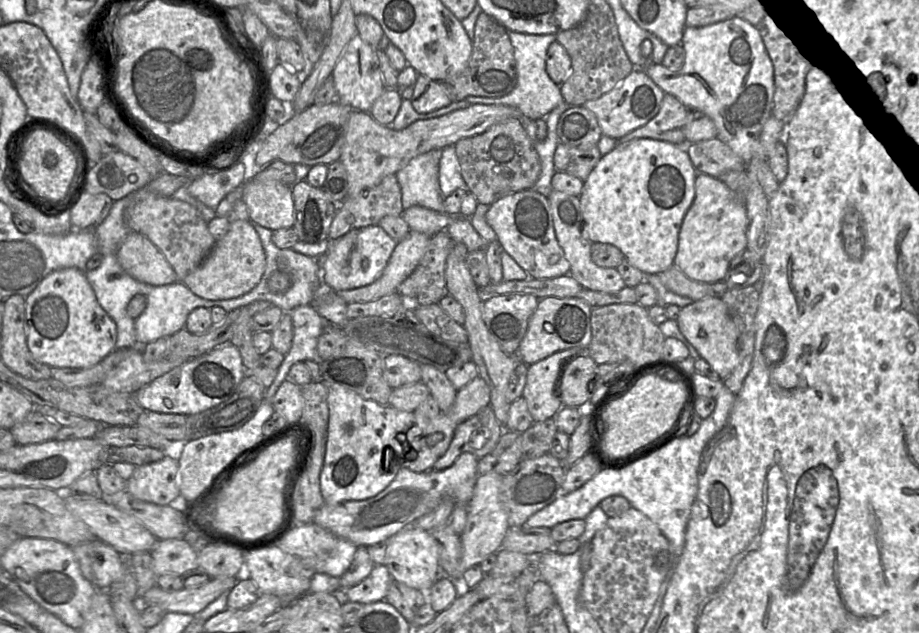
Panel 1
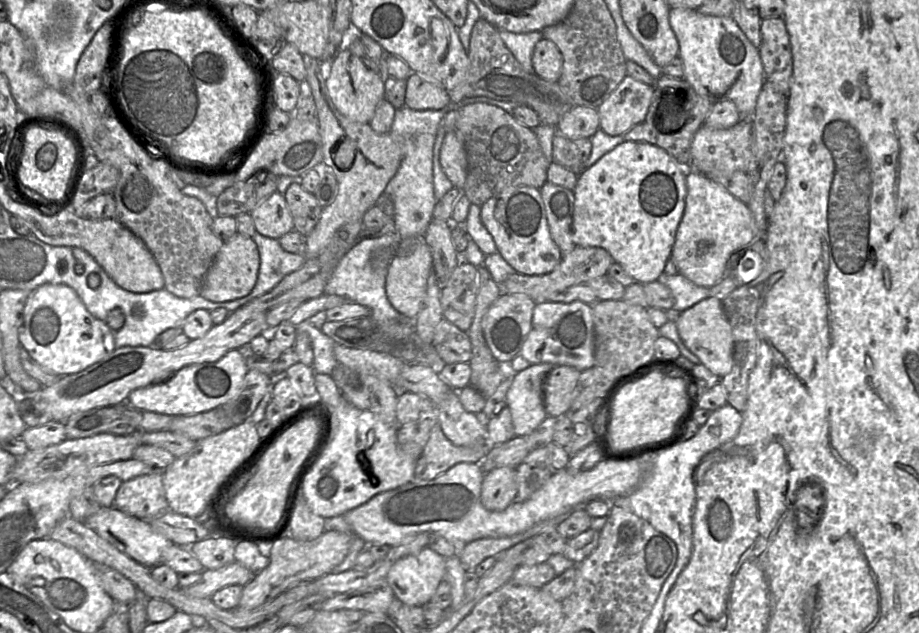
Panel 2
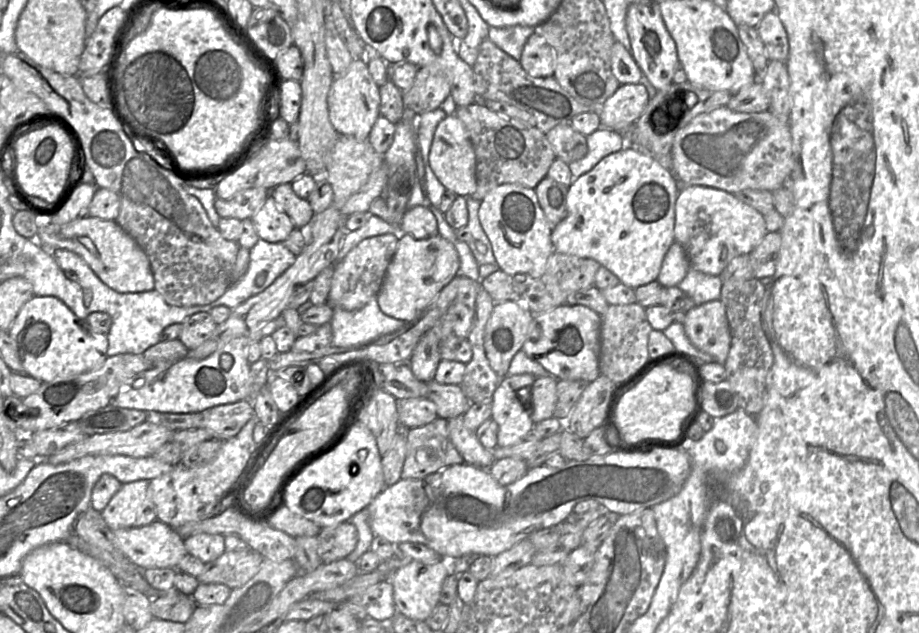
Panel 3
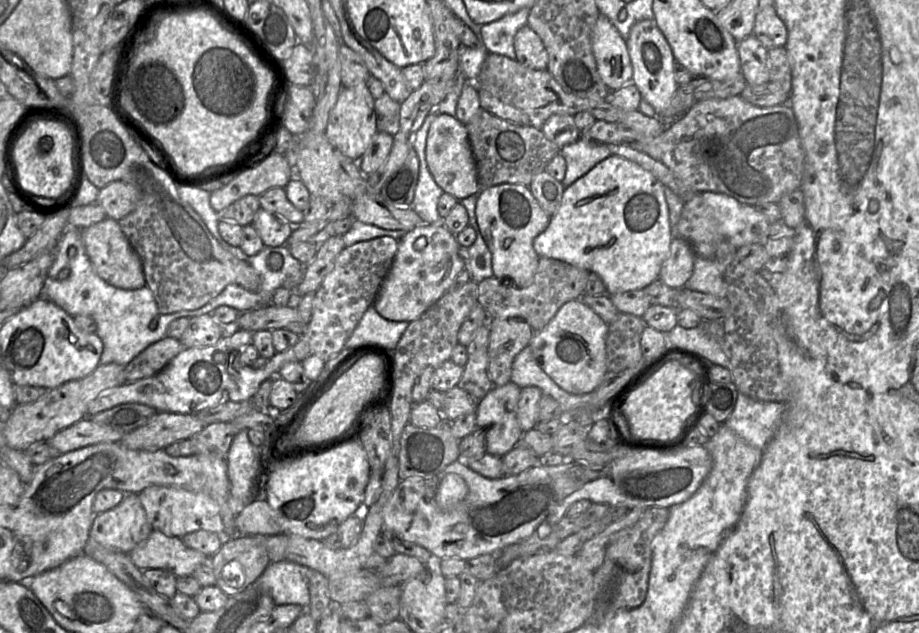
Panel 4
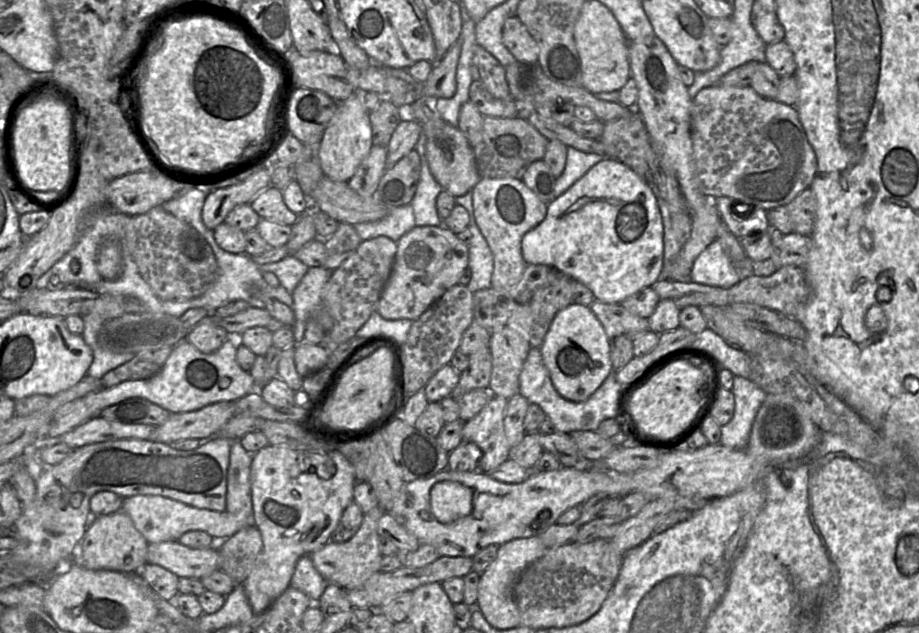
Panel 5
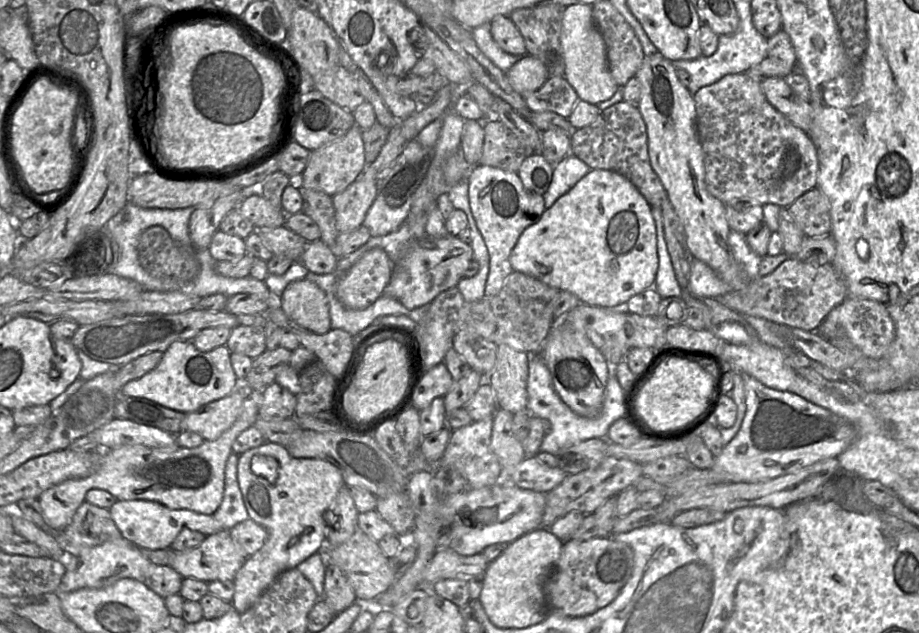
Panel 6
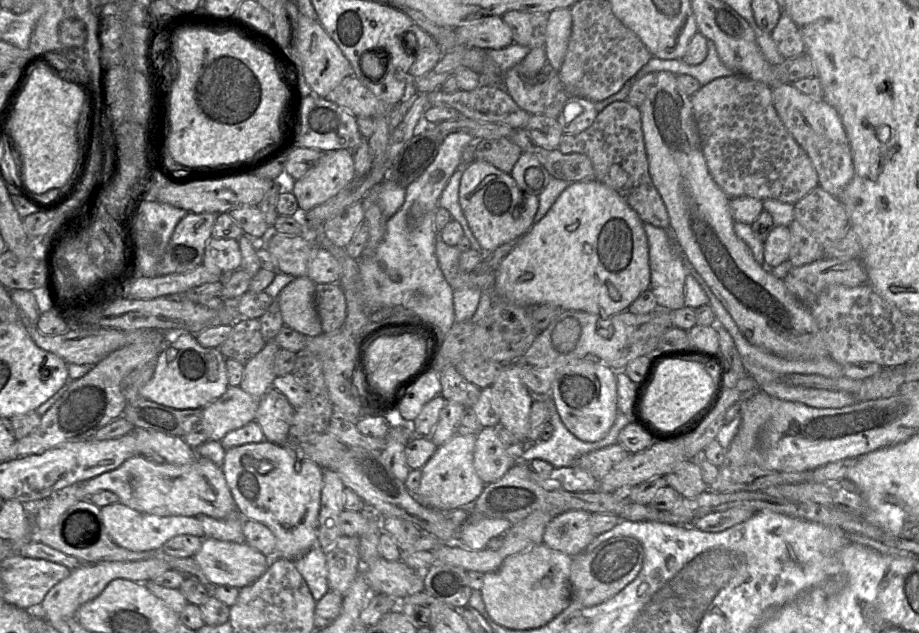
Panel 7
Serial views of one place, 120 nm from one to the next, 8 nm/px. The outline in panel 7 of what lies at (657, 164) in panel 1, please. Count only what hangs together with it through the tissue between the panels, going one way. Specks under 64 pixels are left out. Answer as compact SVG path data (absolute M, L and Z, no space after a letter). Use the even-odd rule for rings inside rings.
M597 180L571 182L495 272L495 293L513 304L551 304L600 317L626 311L649 286L644 223L615 191Z

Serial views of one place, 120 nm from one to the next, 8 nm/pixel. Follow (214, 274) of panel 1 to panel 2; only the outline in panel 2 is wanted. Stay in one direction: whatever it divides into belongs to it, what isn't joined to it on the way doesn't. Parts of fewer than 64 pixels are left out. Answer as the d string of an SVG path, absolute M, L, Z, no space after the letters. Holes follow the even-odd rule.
M236 233L224 241L215 256L200 292L200 296L212 302L228 302L247 296L254 288L259 272L260 257L255 241L250 236Z

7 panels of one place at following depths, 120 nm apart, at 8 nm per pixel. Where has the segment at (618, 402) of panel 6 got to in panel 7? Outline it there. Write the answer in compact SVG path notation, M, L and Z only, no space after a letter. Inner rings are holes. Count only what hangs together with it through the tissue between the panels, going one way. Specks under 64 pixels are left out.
M553 403L550 423L554 431L547 441L527 445L521 460L530 463L534 459L549 462L554 468L573 466L580 456L617 443L620 431L629 424L629 418L618 411L615 422L608 434L596 442L584 442L575 437L563 424Z

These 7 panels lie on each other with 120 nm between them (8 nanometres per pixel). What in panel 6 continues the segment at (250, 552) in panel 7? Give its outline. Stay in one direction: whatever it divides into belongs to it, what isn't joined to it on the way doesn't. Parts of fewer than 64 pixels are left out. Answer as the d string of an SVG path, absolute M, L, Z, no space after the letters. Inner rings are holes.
M228 530L206 536L197 547L185 551L170 549L168 566L183 578L209 583L214 580L234 580L247 556L234 542Z

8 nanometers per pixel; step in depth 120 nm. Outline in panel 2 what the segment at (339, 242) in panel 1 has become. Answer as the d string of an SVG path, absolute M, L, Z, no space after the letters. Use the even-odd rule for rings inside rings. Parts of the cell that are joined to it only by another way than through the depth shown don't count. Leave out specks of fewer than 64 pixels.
M390 232L364 237L356 241L334 268L325 284L324 293L342 296L352 303L368 307L371 310L369 317L377 322L399 317L400 313L391 305L385 292L385 281L389 266L386 268L374 268L371 264L371 256L374 251L380 248L396 247L400 240L397 233Z

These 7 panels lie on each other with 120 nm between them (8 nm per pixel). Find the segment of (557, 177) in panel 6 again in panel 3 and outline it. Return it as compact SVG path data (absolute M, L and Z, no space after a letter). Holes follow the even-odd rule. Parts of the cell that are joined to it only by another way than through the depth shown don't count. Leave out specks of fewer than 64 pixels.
M600 127L590 135L586 136L588 151L580 160L568 164L572 174L572 182L584 173L590 171L601 159L623 149L626 137L604 127Z

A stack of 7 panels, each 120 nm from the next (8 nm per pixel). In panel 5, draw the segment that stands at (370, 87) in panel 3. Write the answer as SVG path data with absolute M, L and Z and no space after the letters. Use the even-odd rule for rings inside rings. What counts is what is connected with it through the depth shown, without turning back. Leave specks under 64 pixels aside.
M357 91L343 102L328 123L320 141L319 160L325 176L333 181L348 182L373 146L370 112L363 103L363 93Z

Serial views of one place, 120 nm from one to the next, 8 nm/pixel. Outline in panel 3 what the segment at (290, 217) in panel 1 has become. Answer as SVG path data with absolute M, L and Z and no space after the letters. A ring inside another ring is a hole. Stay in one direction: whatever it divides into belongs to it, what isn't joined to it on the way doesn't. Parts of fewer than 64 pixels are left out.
M270 195L251 220L259 239L267 242L283 242L295 229L291 219Z

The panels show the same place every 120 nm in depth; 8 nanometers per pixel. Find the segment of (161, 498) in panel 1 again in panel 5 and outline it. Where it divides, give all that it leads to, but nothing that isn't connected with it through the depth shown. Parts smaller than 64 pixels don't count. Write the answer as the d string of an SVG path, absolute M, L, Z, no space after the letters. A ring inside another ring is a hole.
M122 510L97 516L90 521L86 532L73 552L72 563L90 570L112 570L122 573L140 571L147 563L149 543L135 528L132 519Z

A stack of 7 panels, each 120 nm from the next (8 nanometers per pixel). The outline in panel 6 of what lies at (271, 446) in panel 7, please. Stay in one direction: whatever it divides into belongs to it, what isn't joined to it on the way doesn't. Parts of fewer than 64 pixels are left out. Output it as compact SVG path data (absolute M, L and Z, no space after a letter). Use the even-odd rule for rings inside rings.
M270 441L239 455L237 480L249 518L268 532L263 547L246 558L234 578L231 603L242 614L283 571L296 568L312 554L326 549L323 513L345 483L334 464L292 457L284 446Z

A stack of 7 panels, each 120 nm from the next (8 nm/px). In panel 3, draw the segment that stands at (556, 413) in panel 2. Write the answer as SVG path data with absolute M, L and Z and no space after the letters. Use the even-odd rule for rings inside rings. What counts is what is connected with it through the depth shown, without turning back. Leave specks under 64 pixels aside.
M556 376L537 377L531 387L531 419L534 424L554 417L557 403L557 383Z

